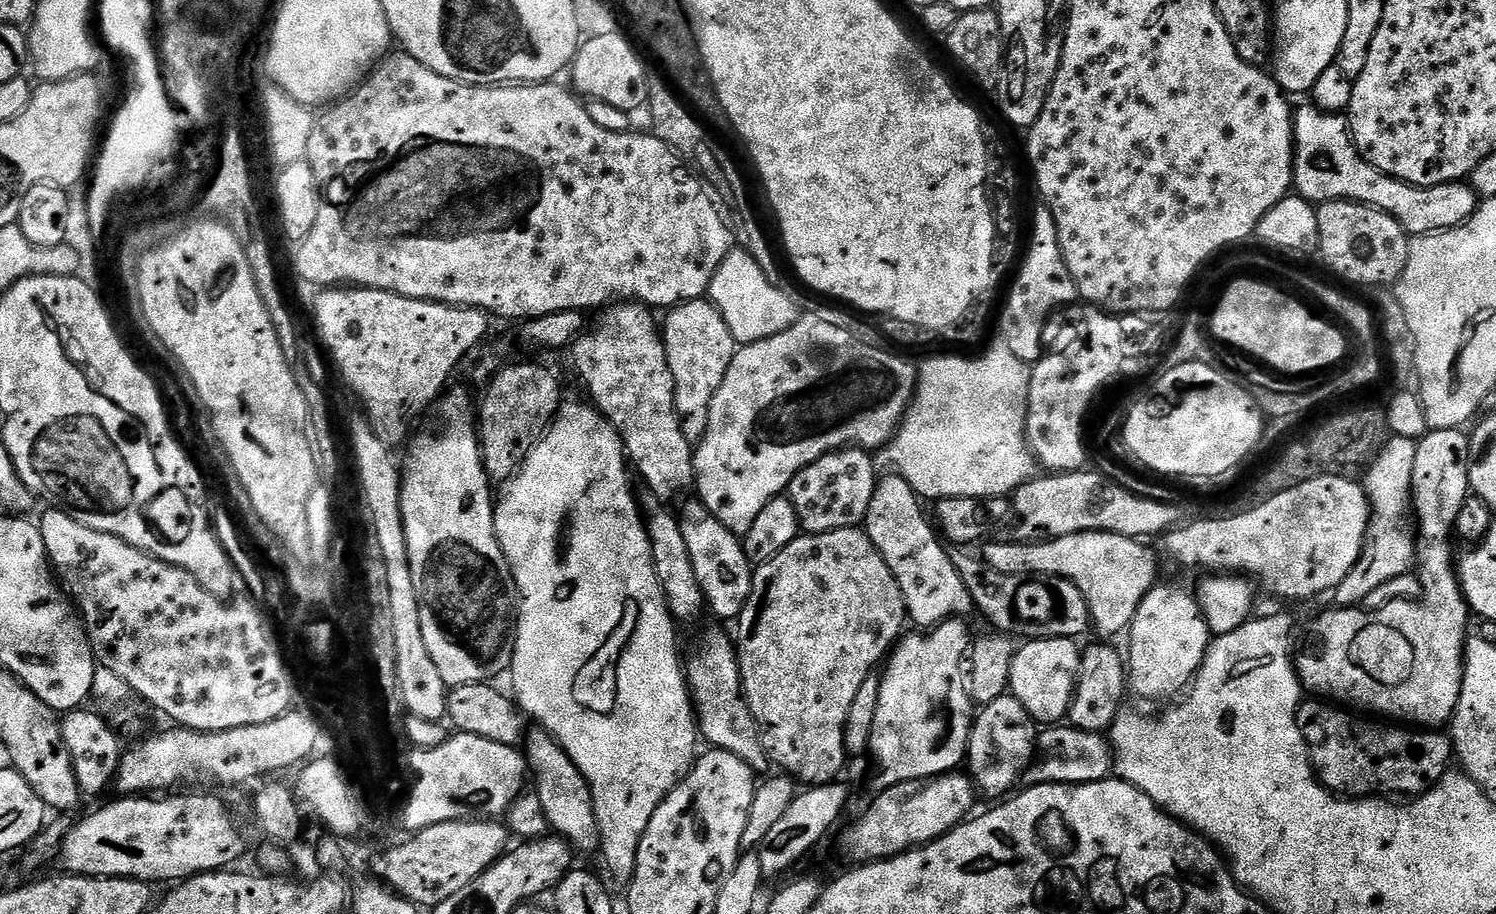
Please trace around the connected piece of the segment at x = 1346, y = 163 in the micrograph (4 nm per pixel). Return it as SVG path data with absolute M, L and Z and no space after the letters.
M1315 106L1297 107L1294 112L1294 138L1296 139L1296 154L1292 158L1292 183L1295 191L1304 200L1310 200L1319 206L1328 200L1353 200L1359 204L1369 204L1371 208L1382 210L1396 219L1409 237L1431 236L1434 232L1445 232L1460 224L1467 224L1478 207L1478 197L1471 183L1457 182L1455 184L1439 184L1429 188L1419 188L1405 180L1396 180L1385 172L1380 172L1370 162L1360 156L1360 151L1352 142L1348 117L1334 112L1322 112Z

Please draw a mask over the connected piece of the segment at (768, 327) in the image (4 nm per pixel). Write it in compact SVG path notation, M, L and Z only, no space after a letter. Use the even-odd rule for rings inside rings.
M733 250L722 262L722 266L718 266L712 279L710 299L722 318L727 319L726 326L730 326L730 334L734 334L737 345L753 344L782 334L782 330L796 321L796 304L780 286L766 278L766 274L760 272L758 262L754 262L754 258L750 258L750 254L743 250Z

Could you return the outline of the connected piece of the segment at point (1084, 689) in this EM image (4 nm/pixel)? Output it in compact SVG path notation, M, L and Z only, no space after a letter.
M1100 642L1104 644L1092 644L1089 648L1083 649L1080 657L1080 677L1076 680L1076 693L1072 695L1072 705L1068 707L1067 723L1078 730L1087 732L1107 733L1111 729L1112 723L1122 711L1120 703L1124 700L1124 692L1129 691L1128 669L1126 667L1125 657L1116 648L1111 648L1111 643Z

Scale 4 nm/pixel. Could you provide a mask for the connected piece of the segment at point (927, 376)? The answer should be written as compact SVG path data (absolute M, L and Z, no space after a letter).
M997 343L997 348L989 350L985 356L980 356L977 360L967 360L964 356L932 356L923 365L918 368L918 379L916 382L916 394L912 397L912 405L908 408L904 420L900 424L892 441L885 447L875 453L874 463L877 469L891 469L897 476L901 476L915 490L916 495L928 502L945 500L951 496L1002 496L1007 497L1009 494L1021 488L1025 480L1033 479L1038 472L1038 461L1032 455L1032 450L1028 446L1024 423L1028 420L1028 387L1032 373L1029 365L1023 364L1010 350L1003 344Z

